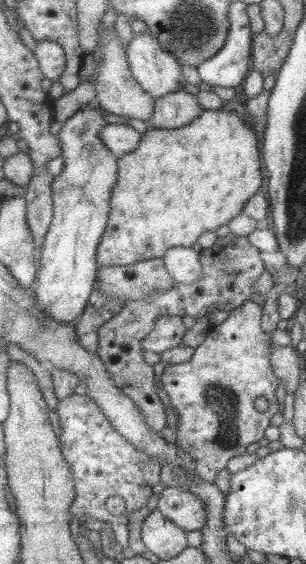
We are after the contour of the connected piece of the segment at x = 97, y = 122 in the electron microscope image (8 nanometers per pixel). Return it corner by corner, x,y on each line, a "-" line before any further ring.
93,102
77,109
63,123
57,135
63,167
62,172
51,181
52,220
45,234
43,246
39,248
39,255
36,256
38,271
32,287
40,310
58,322
75,322
80,311
83,311
85,307
88,295
93,291
98,273
95,253
108,220
111,188
117,182
117,158
107,150
99,135
105,126
107,126
107,121
103,119
103,110

